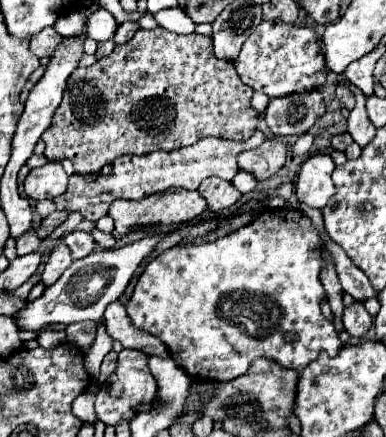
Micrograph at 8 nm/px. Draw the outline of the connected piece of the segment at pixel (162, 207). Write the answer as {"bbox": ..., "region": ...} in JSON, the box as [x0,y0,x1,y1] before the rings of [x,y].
{"bbox":[109,190,207,234],"region":[[[173,190],[173,192],[163,192],[163,194],[153,194],[149,198],[143,198],[139,202],[129,202],[129,200],[115,200],[109,208],[109,216],[115,222],[115,232],[117,234],[127,234],[133,228],[141,226],[177,226],[183,222],[191,222],[199,218],[207,210],[207,202],[199,192],[189,192],[189,190]]]}

